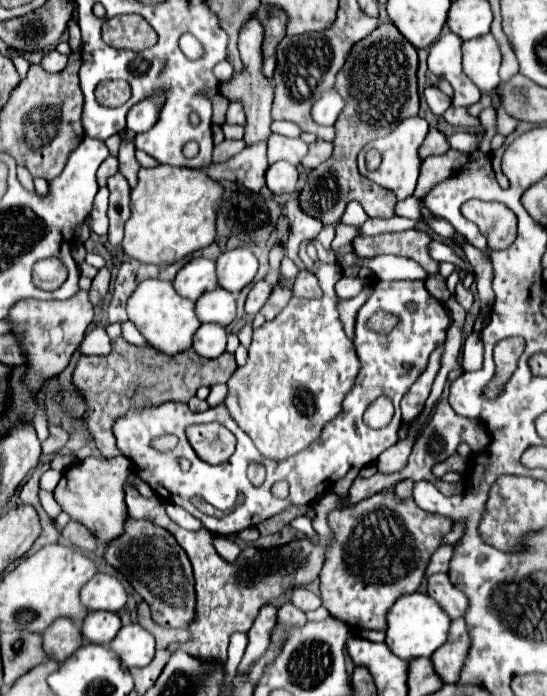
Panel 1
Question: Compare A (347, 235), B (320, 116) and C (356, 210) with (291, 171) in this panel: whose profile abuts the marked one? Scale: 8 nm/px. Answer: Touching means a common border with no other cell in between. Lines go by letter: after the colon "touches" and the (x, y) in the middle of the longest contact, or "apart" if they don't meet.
A: apart
B: apart
C: apart

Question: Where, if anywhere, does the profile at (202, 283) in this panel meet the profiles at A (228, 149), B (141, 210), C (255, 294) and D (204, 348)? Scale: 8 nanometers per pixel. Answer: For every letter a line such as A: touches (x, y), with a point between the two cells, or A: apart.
A: apart
B: touches (188, 257)
C: apart
D: apart

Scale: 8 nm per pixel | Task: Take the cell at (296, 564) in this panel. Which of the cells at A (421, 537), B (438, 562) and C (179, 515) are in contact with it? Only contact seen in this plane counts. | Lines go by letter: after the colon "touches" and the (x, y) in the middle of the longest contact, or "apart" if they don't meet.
A: touches (331, 537)
B: apart
C: touches (177, 523)

